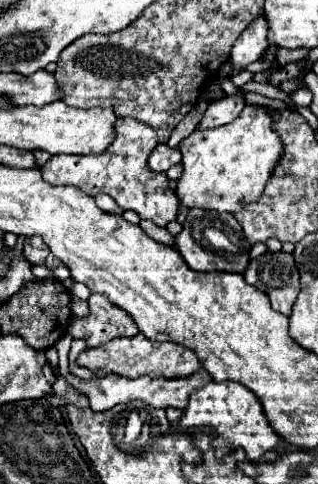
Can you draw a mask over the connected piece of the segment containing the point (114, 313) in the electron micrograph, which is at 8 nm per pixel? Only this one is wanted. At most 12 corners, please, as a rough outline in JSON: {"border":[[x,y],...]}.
{"border":[[90,295],[90,315],[72,317],[68,333],[100,347],[133,337],[134,319],[104,295]]}

